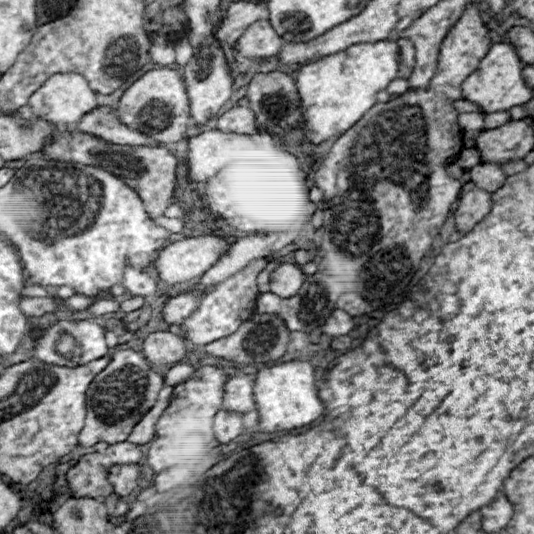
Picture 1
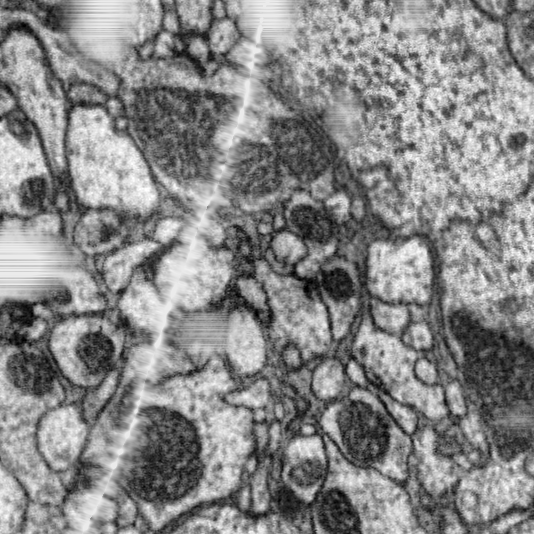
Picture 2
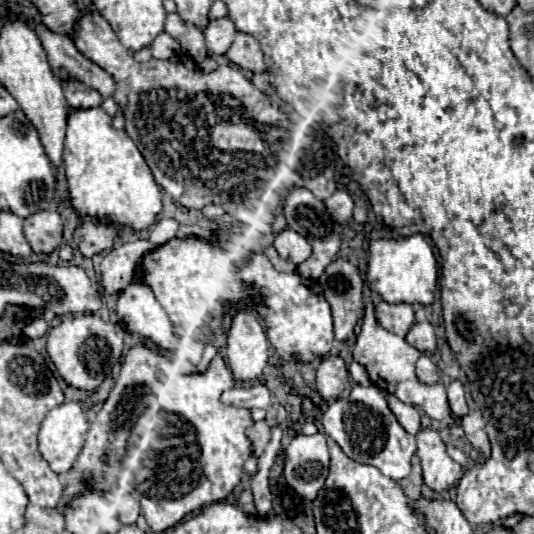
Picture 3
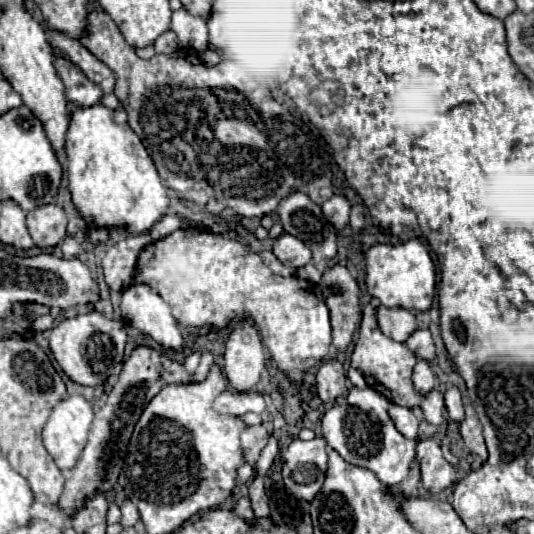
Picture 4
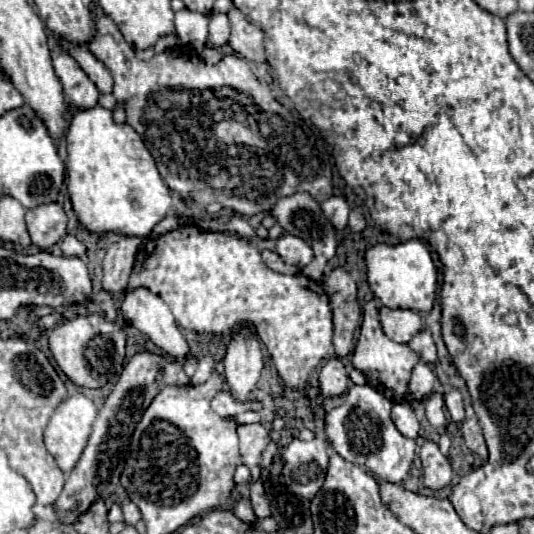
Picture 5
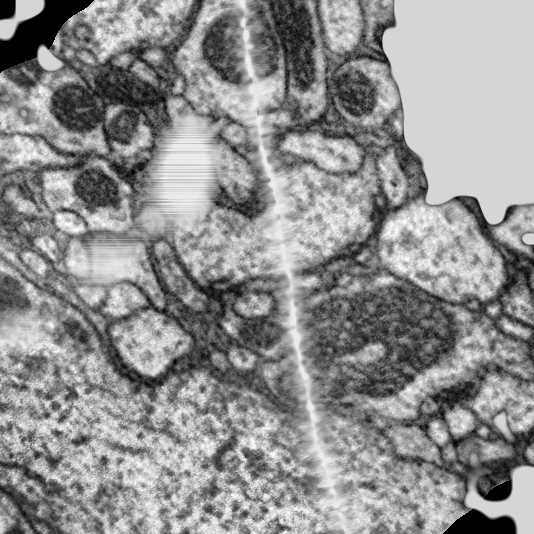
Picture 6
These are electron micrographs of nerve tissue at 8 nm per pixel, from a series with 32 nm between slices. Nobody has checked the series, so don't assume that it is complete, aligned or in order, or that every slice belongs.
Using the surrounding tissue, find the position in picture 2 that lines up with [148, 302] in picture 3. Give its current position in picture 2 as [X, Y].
[151, 302]

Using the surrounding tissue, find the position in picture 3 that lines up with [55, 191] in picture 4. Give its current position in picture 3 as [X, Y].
[52, 196]

